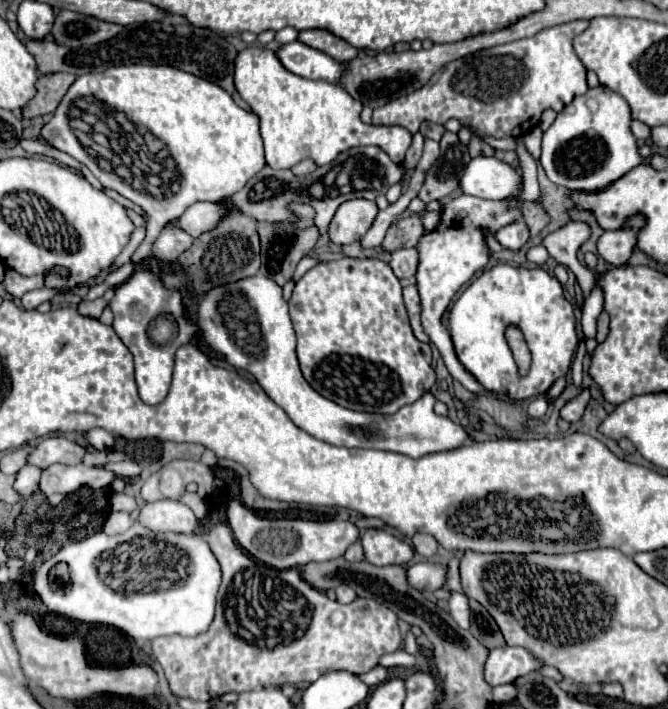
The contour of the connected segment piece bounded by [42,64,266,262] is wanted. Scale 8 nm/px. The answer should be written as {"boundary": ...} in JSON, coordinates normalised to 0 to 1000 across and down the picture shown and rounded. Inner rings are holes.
{"boundary":[[[168,93],[147,104],[117,107],[93,138],[81,166],[63,181],[63,192],[87,212],[126,228],[156,265],[168,265],[216,293],[222,330],[198,358],[198,370],[216,367],[246,316],[275,302],[281,291],[293,285],[323,285],[353,274],[398,234],[386,164],[353,150],[344,133],[329,121],[257,93]],[[257,234],[263,234],[269,245],[263,274],[257,274]]]}

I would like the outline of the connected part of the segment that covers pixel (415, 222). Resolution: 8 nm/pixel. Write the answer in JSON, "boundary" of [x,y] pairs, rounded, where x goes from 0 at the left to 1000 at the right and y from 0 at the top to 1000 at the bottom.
{"boundary":[[[599,307],[581,322],[578,336],[572,339],[569,347],[578,355],[590,355],[599,350],[617,350],[632,330],[635,330],[635,322],[629,316],[629,307]]]}

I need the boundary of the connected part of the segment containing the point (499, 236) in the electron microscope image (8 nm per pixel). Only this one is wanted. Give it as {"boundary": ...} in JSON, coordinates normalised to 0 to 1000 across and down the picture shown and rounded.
{"boundary":[[[775,310],[769,316],[760,316],[754,322],[749,322],[743,327],[743,339],[757,350],[757,353],[766,353],[766,355],[775,355],[787,341],[790,341],[790,319]]]}

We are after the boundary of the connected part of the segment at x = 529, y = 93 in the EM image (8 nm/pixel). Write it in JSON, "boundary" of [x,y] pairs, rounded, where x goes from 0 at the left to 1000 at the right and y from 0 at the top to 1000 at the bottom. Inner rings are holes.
{"boundary":[[[859,28],[823,37],[793,54],[737,65],[671,87],[644,110],[641,121],[563,152],[557,175],[596,175],[623,189],[635,169],[665,175],[683,166],[713,192],[781,192],[805,178],[808,161],[817,152],[838,158],[862,135],[880,130],[877,96],[856,68],[856,56],[871,48],[880,34],[880,28]]]}

